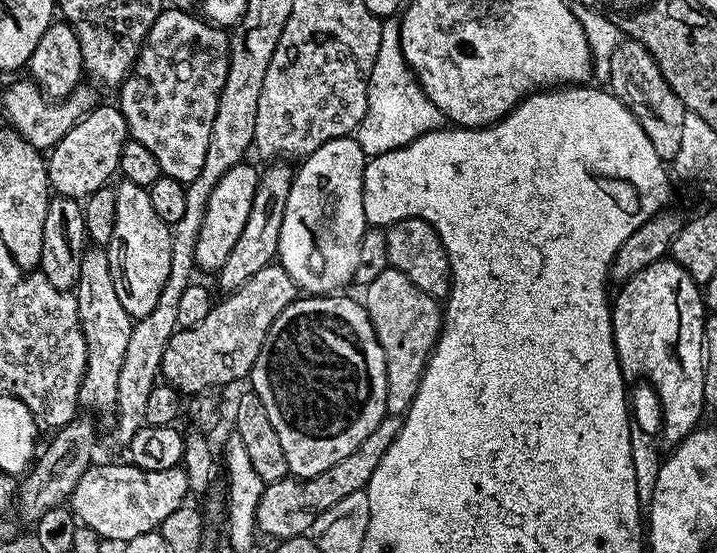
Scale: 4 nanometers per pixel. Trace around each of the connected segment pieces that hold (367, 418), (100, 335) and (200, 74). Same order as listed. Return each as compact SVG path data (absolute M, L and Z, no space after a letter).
M308 294L303 298L293 300L290 306L286 306L286 310L282 310L282 314L278 314L278 318L270 326L270 330L266 334L266 342L250 373L251 391L256 392L258 398L262 398L262 406L266 406L266 414L270 418L278 438L282 441L282 451L286 453L286 466L289 473L299 476L301 480L314 478L314 474L322 474L322 470L330 470L330 466L334 466L334 462L342 462L342 458L346 458L346 454L354 451L373 432L374 426L378 426L378 422L382 422L382 418L388 411L386 406L388 383L386 382L384 351L378 342L376 331L363 303L359 299L351 300L350 297L344 295L348 294Z
M92 246L82 258L82 274L74 295L80 306L80 325L86 338L88 361L84 371L84 381L80 387L81 409L89 408L89 413L115 413L118 398L118 374L122 371L122 360L126 358L126 346L130 343L133 317L122 310L118 294L114 290L114 278L110 278L108 253L103 247Z
M171 6L165 7L164 11L158 14L158 18L154 22L154 26L150 28L150 34L142 46L140 57L138 57L136 64L132 67L132 73L128 75L118 89L118 95L120 95L118 107L128 123L129 137L142 142L142 146L146 146L146 150L150 150L150 154L154 154L154 158L158 158L158 166L163 175L174 178L178 182L185 184L185 186L191 184L194 178L198 178L198 174L202 174L202 166L206 162L206 150L210 150L210 134L214 130L214 114L218 114L218 98L226 86L226 74L232 61L232 46L229 33L224 33L227 31L223 27L217 26L199 15L197 15L198 17L191 16L192 14L191 11Z

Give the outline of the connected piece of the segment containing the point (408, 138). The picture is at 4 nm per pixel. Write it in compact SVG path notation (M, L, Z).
M388 18L380 25L382 42L378 58L368 79L368 113L362 118L354 138L362 146L365 157L381 156L395 148L404 148L422 134L434 132L445 123L445 116L430 102L424 87L409 68L400 45L400 21Z

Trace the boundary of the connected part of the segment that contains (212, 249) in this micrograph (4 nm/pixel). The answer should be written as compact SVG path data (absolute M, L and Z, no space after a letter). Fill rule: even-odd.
M248 162L233 166L228 173L214 186L214 194L210 194L210 202L206 202L206 214L202 218L202 230L198 230L196 243L196 268L220 269L230 258L230 250L234 250L234 242L238 242L238 234L242 234L242 226L250 218L250 208L254 206L256 187L260 185L260 172L252 169Z

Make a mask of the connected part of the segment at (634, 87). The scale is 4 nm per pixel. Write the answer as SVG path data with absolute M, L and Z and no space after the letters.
M627 38L621 39L618 50L614 50L614 58L610 58L610 78L606 82L612 95L617 96L632 111L634 118L646 130L650 138L650 146L654 146L654 154L665 162L671 162L678 154L678 149L682 143L682 122L684 121L685 107L684 103L670 90L658 62L652 56L646 46L642 46L636 40Z

